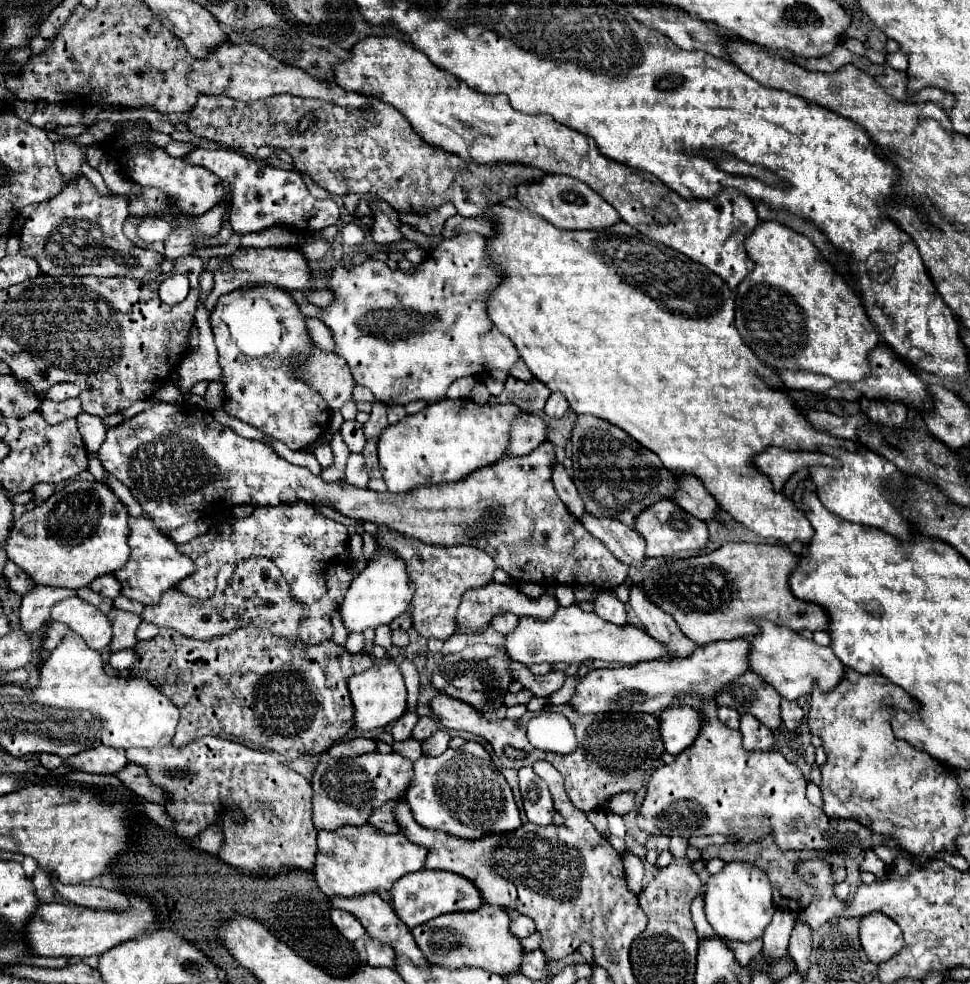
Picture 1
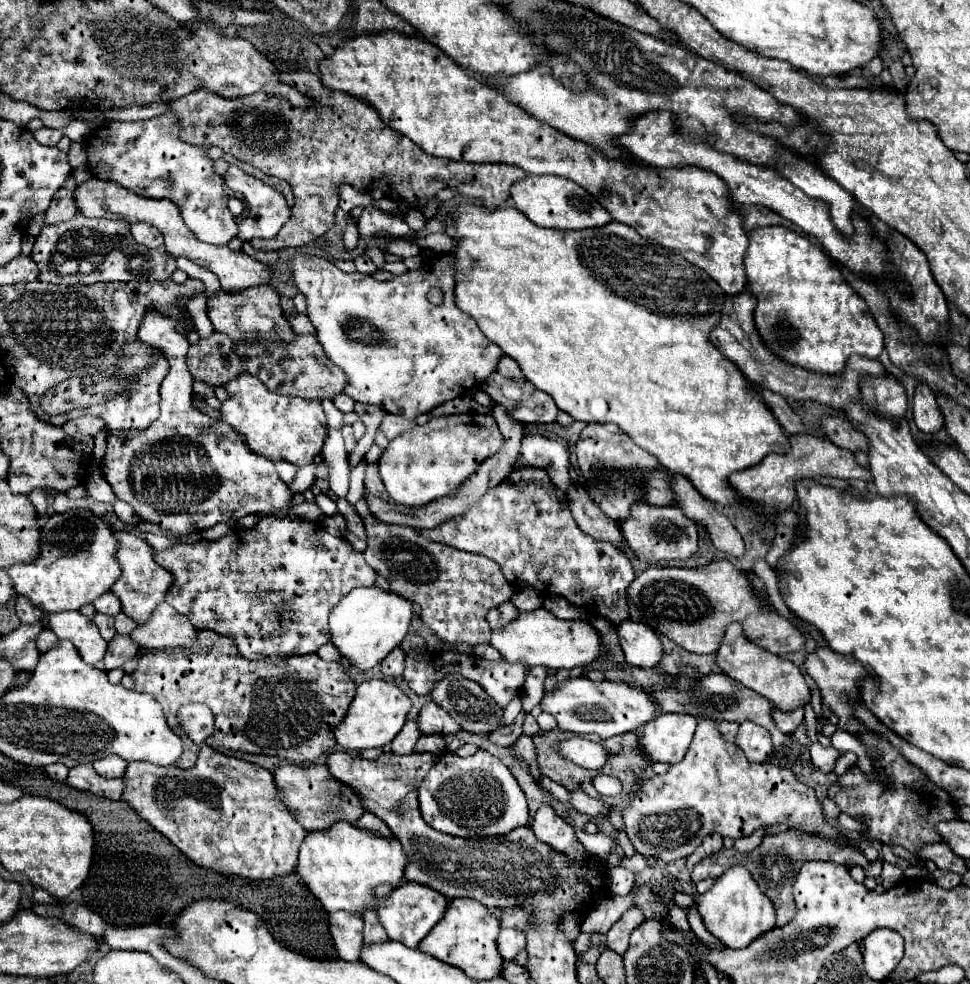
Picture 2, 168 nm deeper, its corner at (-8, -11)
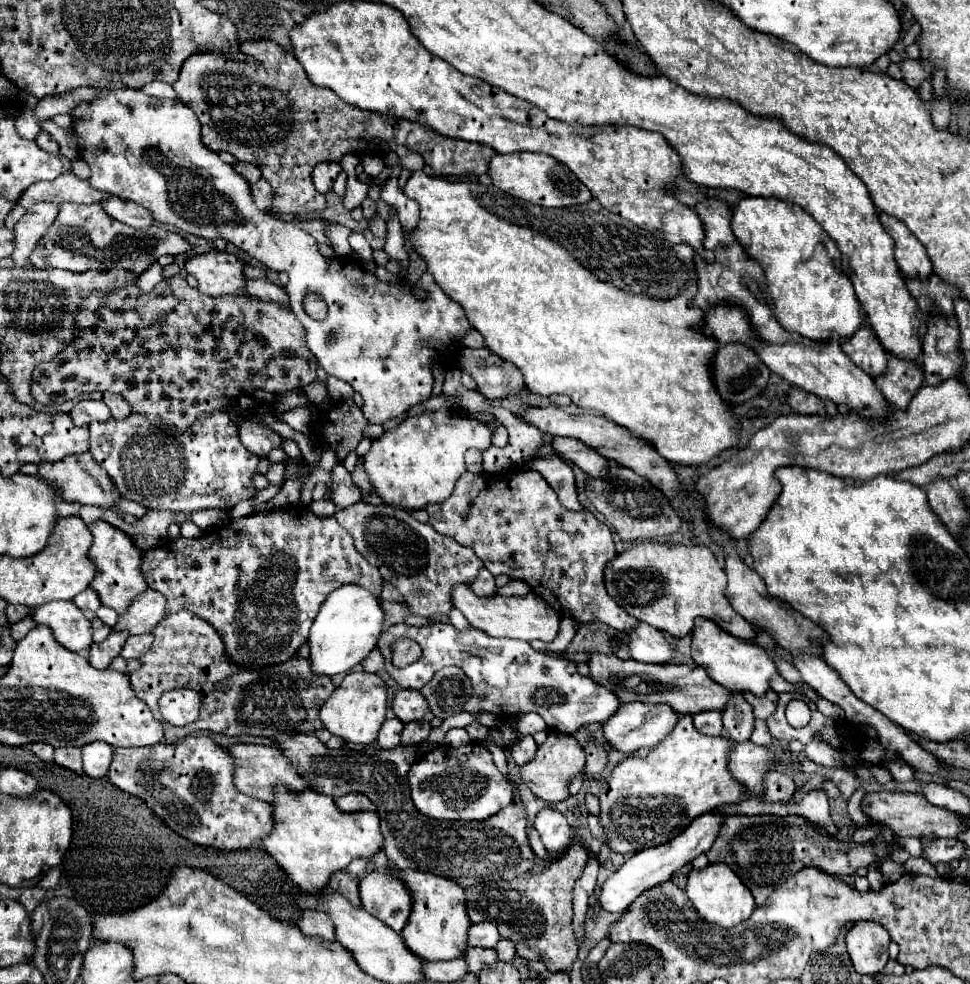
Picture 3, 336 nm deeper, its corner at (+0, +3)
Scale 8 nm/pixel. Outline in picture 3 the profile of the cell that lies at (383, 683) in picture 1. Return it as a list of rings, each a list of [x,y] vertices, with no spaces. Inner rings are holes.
[[[351,672],[343,678],[343,682],[335,688],[331,698],[323,704],[321,722],[325,728],[343,738],[347,744],[371,744],[377,738],[381,724],[387,714],[387,688],[383,680],[375,674]]]

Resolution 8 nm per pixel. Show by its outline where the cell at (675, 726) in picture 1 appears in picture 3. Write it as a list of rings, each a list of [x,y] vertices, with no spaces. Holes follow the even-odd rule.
[[[629,702],[629,704],[621,704],[619,710],[603,724],[603,734],[611,748],[615,748],[617,752],[623,752],[623,754],[633,754],[641,746],[653,748],[655,744],[659,744],[675,728],[677,720],[679,720],[679,716],[669,706],[651,706],[647,702]]]

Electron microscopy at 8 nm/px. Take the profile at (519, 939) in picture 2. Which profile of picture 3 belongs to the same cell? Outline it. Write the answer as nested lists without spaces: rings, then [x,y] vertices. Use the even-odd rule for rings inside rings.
[[[479,922],[473,924],[467,932],[467,944],[469,946],[479,946],[479,948],[493,948],[499,940],[499,932],[495,930],[493,922]]]

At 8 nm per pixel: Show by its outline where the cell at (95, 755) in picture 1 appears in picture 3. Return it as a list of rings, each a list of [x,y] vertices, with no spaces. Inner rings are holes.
[[[89,742],[83,746],[83,772],[91,778],[103,778],[113,760],[113,746],[103,742]]]

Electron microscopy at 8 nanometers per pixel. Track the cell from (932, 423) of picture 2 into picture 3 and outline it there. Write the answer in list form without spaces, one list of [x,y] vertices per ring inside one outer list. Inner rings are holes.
[[[893,356],[887,360],[887,370],[873,380],[879,392],[887,398],[887,402],[891,402],[897,408],[907,408],[915,390],[919,390],[919,386],[925,384],[923,372],[917,364]]]

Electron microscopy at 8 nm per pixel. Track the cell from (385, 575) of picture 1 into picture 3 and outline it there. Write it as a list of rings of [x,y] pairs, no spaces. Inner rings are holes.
[[[343,586],[329,594],[309,630],[309,660],[315,676],[347,674],[375,648],[383,632],[383,608],[377,598],[359,586]]]

